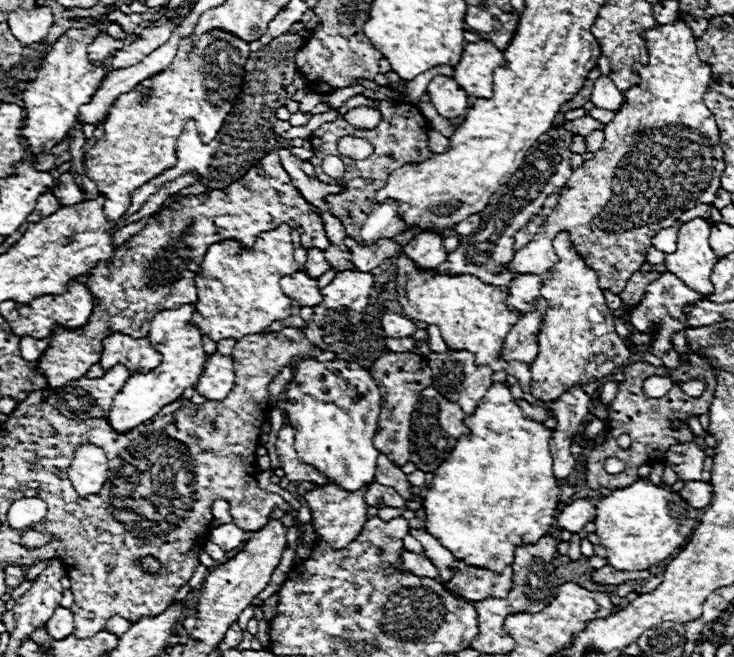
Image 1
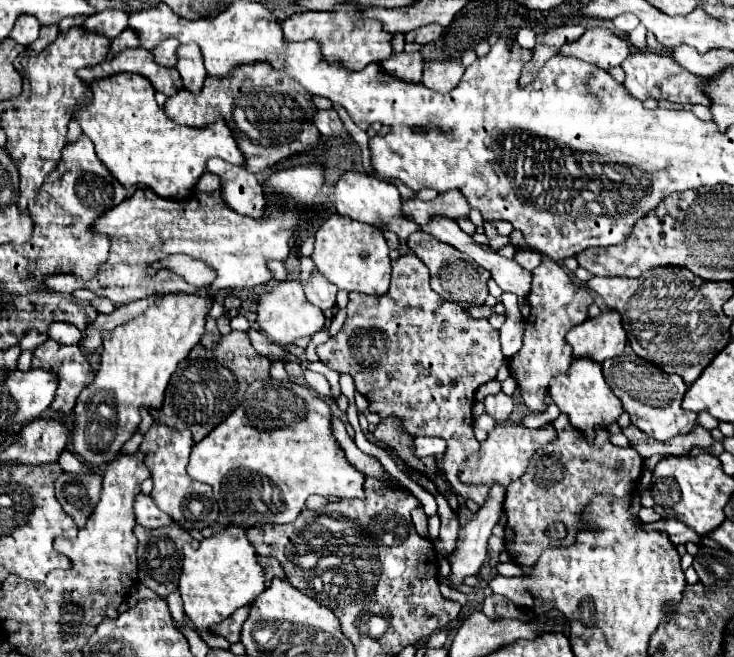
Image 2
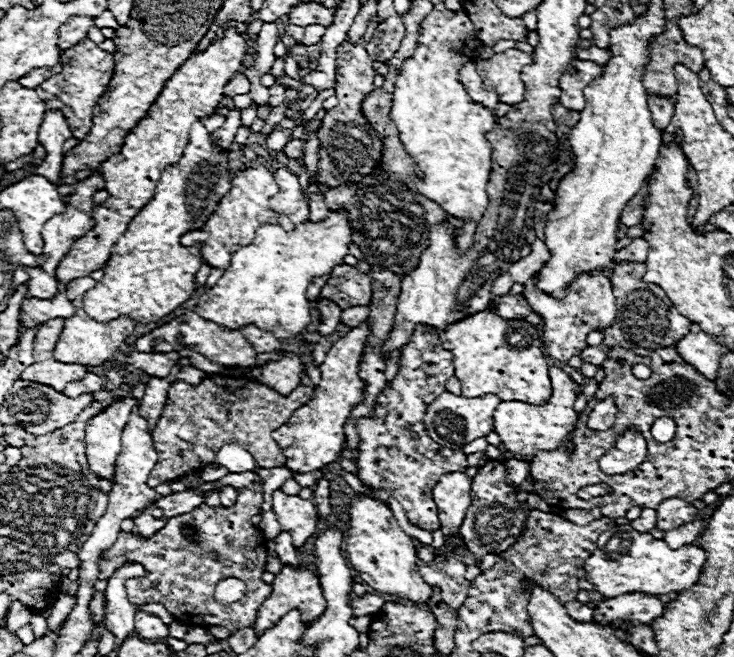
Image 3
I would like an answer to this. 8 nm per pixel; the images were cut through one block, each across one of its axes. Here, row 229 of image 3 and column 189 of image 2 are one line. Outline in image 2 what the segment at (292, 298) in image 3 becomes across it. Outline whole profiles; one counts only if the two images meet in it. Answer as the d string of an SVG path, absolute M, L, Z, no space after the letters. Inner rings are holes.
M174 254L174 256L166 258L162 264L154 264L152 272L156 272L160 266L164 266L164 268L176 272L176 274L180 274L186 282L190 282L194 286L210 284L212 278L214 278L212 268L208 268L204 262L194 260L190 256L184 256L184 254ZM168 294L160 298L156 304L152 304L140 318L134 318L120 328L114 328L112 332L104 334L104 348L100 352L100 368L94 376L94 380L80 392L74 416L72 416L72 446L74 454L90 464L92 468L104 468L108 462L112 462L118 456L118 450L126 440L132 438L136 432L142 416L140 408L152 408L160 410L164 402L164 390L168 386L170 376L176 372L178 362L188 356L188 352L200 342L204 334L204 318L208 314L212 298L204 298L198 294Z

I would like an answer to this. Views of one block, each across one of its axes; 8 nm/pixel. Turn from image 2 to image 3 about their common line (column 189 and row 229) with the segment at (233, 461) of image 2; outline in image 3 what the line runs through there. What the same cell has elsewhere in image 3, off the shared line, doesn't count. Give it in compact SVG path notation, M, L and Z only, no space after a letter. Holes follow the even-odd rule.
M434 8L420 24L414 56L406 58L400 66L390 110L406 152L424 172L424 178L416 178L420 194L438 202L448 216L472 218L456 238L462 252L472 244L476 220L488 206L486 184L492 146L486 140L486 132L496 124L494 112L474 102L458 80L460 68L474 60L480 46L482 42L476 38L474 24L466 12Z

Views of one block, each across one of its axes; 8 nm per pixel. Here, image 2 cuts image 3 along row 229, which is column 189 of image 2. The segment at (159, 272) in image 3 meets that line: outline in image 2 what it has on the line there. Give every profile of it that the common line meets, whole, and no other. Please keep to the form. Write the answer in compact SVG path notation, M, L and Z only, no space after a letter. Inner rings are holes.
M120 73L90 84L92 102L76 110L82 134L96 146L96 156L122 186L148 186L162 198L186 202L196 180L206 172L206 160L220 156L226 162L242 164L242 154L230 128L220 118L206 128L190 128L172 122L154 100L154 88L144 76Z

